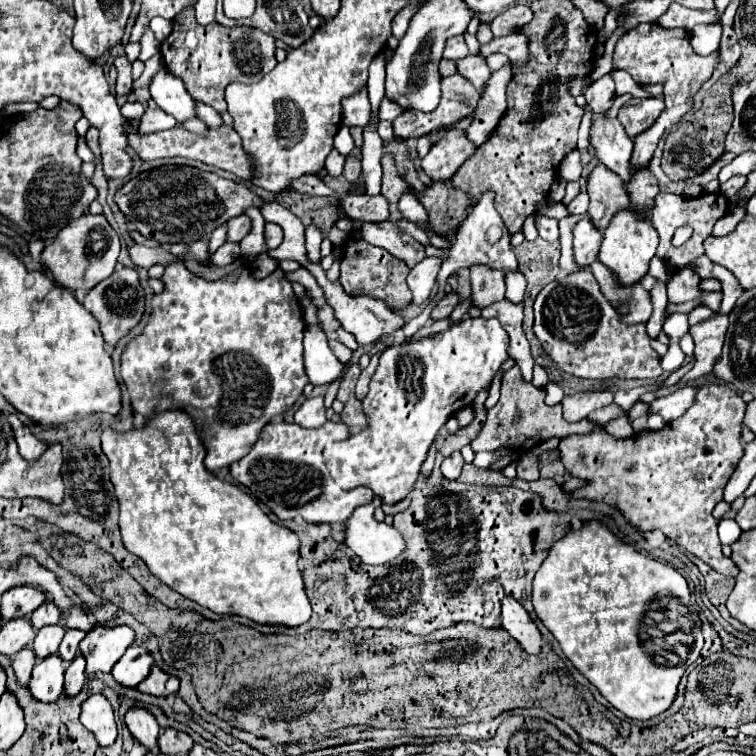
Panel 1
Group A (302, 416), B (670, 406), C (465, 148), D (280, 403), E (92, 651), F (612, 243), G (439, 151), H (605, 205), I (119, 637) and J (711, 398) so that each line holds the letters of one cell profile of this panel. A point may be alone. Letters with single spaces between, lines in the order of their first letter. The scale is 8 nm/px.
A
B
C G
D
E I
F
H
J

